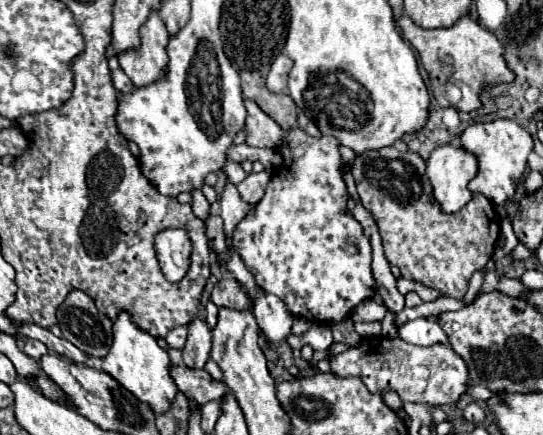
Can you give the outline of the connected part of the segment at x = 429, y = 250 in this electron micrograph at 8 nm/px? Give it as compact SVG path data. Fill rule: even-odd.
M387 146L359 154L353 164L353 178L363 208L367 208L377 222L389 264L395 264L403 278L421 282L445 296L463 298L469 290L471 276L483 270L495 252L501 234L499 216L493 204L479 194L473 194L461 212L445 214L433 198L425 168L419 154Z

